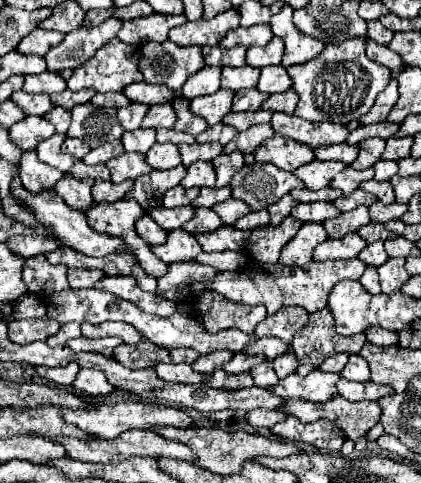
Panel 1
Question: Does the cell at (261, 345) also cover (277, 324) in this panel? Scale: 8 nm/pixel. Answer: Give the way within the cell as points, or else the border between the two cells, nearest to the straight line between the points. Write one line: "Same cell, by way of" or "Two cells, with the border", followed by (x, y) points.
Two cells, with the border (256, 337), (262, 338), (265, 336), (274, 336), (275, 338), (283, 340), (285, 344), (290, 345)

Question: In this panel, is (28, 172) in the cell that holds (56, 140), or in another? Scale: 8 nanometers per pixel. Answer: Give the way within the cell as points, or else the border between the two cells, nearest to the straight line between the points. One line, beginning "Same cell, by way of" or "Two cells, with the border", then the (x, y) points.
Two cells, with the border (36, 149), (38, 159), (41, 162), (48, 164), (50, 167), (58, 168), (59, 170), (61, 170), (61, 172), (66, 173)

